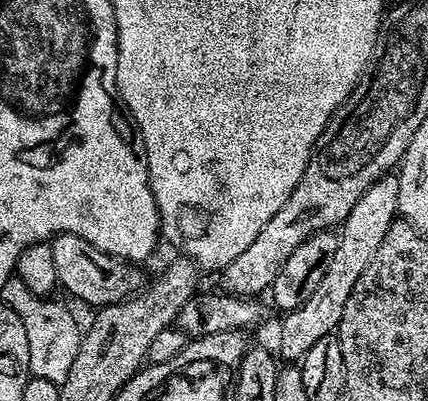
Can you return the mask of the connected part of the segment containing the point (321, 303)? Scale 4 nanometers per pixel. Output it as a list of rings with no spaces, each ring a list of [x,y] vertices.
[[[386,173],[374,181],[371,186],[355,201],[355,209],[347,213],[345,220],[339,224],[336,232],[337,244],[335,254],[327,265],[327,273],[315,285],[315,293],[299,305],[299,309],[288,312],[281,323],[281,336],[277,339],[276,350],[281,350],[280,358],[285,361],[300,361],[323,337],[336,332],[339,321],[343,317],[343,309],[347,306],[347,297],[351,297],[351,289],[355,289],[355,281],[363,277],[363,269],[373,259],[373,254],[383,243],[383,237],[389,226],[398,218],[397,202],[399,201],[399,181],[397,175]]]

